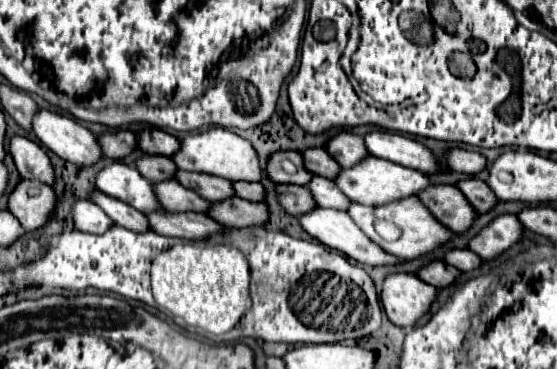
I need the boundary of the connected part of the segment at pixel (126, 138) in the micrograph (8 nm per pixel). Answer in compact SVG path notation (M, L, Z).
M123 129L113 131L113 133L97 135L97 143L99 143L103 155L109 157L109 159L121 159L121 157L129 155L133 151L133 147L137 145L133 133L123 131Z

